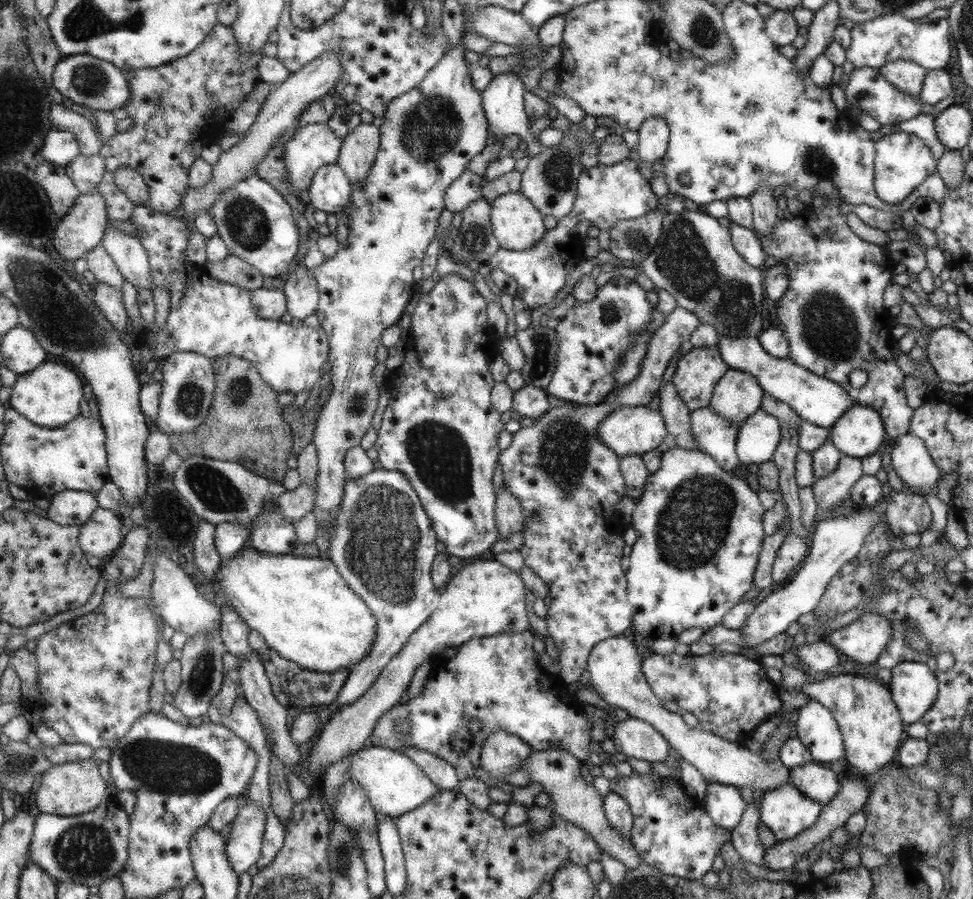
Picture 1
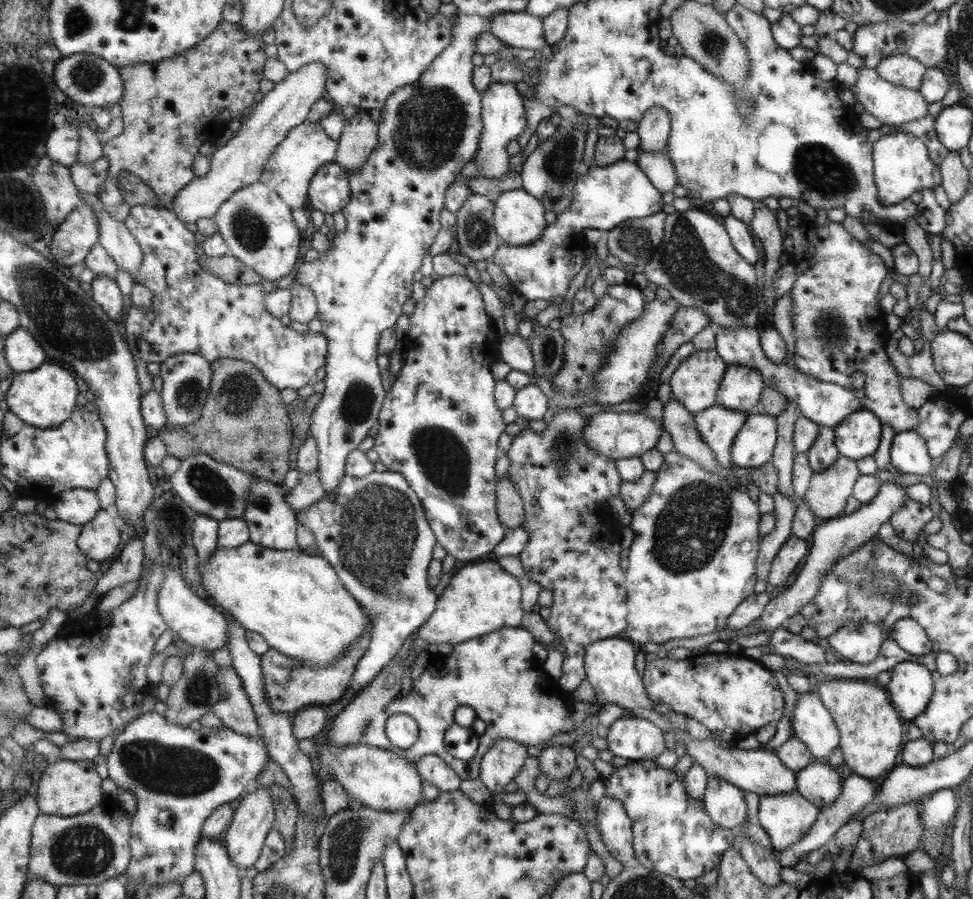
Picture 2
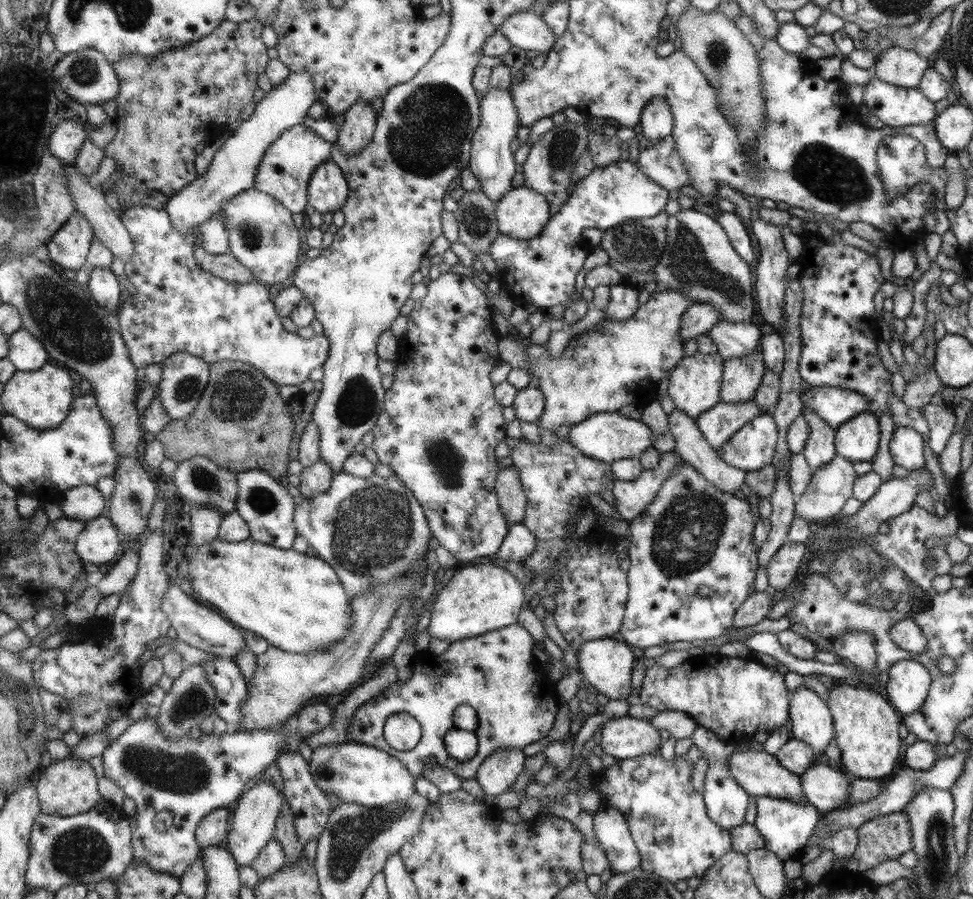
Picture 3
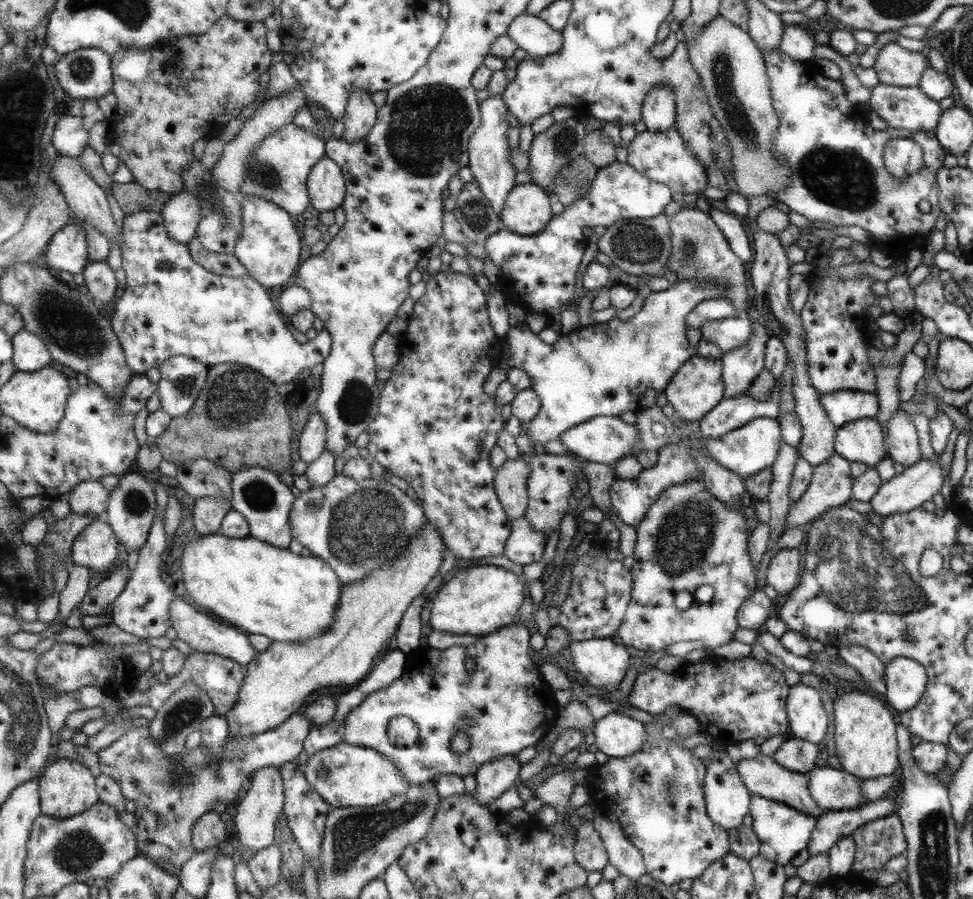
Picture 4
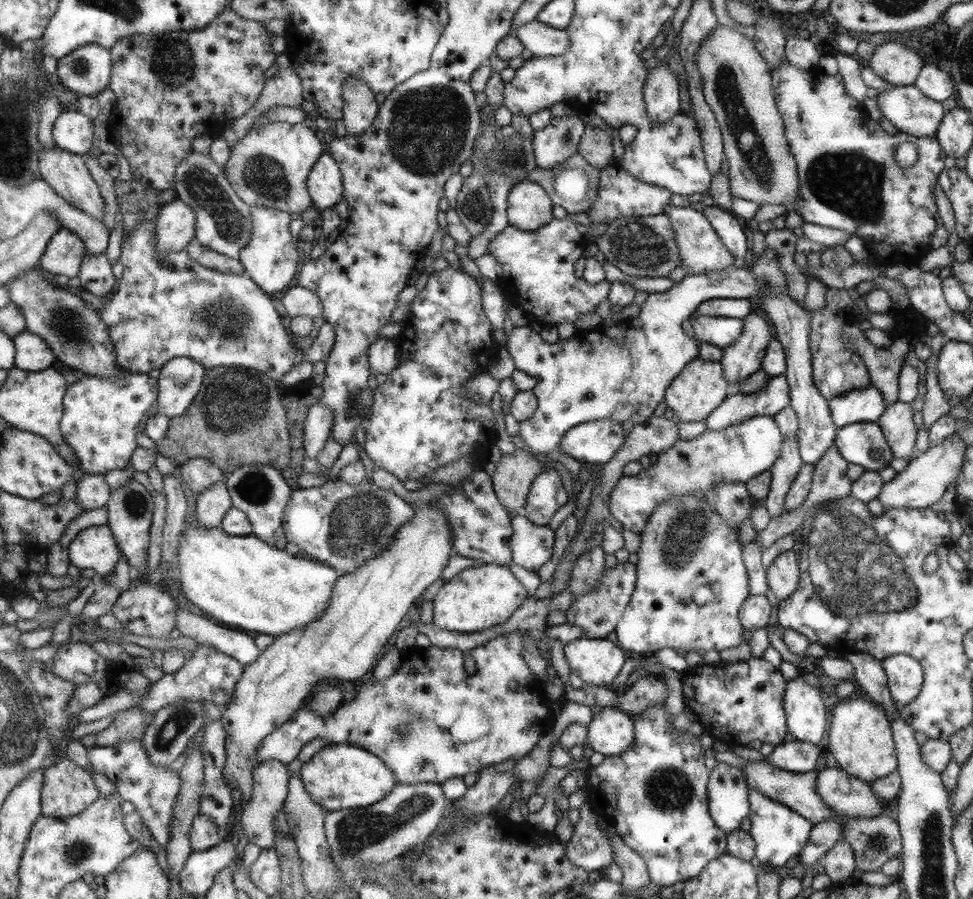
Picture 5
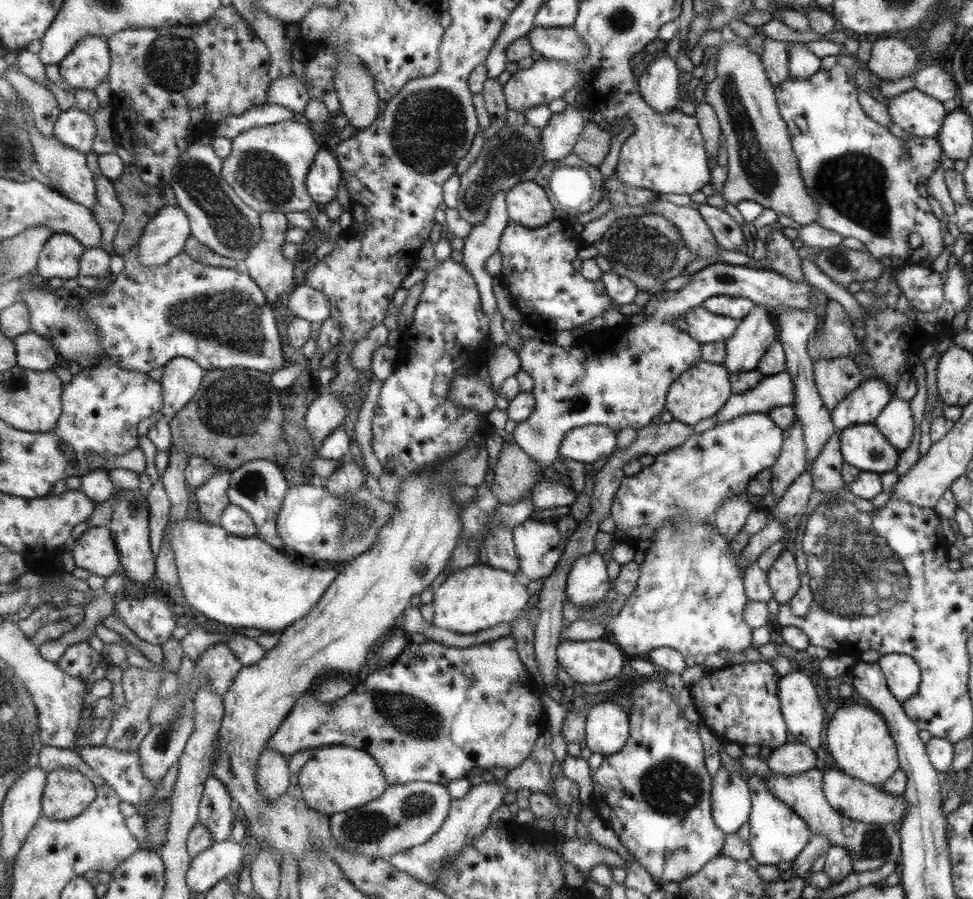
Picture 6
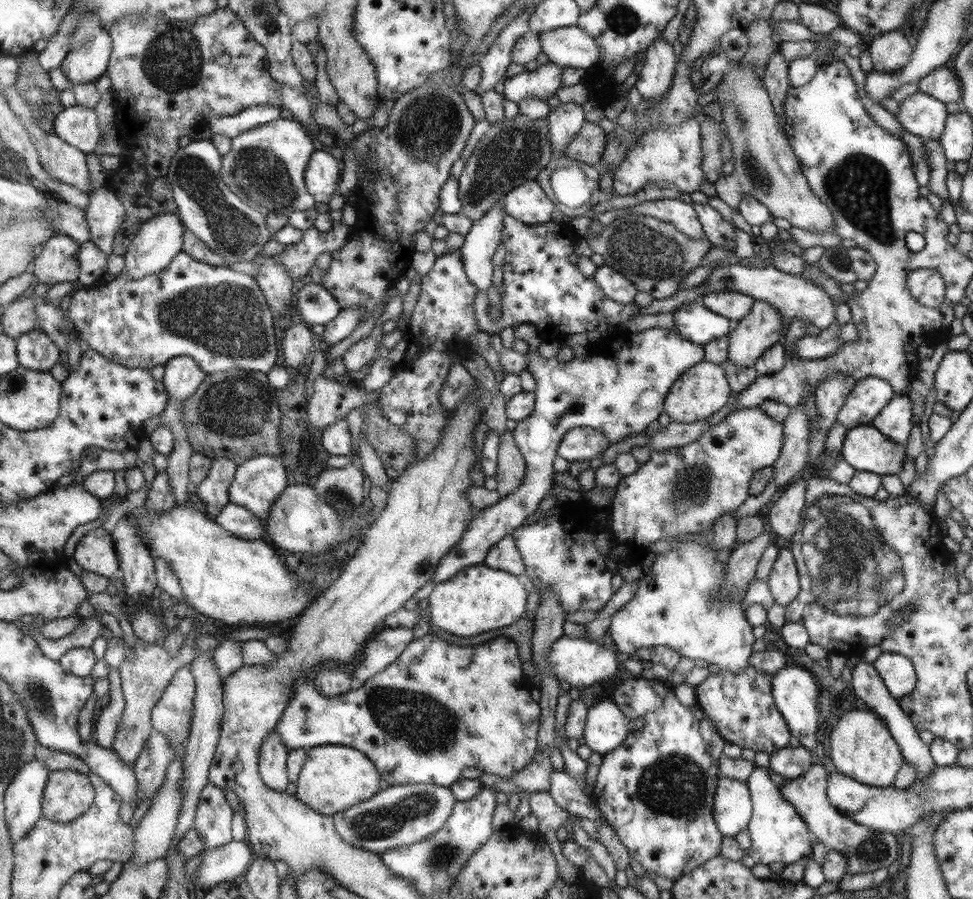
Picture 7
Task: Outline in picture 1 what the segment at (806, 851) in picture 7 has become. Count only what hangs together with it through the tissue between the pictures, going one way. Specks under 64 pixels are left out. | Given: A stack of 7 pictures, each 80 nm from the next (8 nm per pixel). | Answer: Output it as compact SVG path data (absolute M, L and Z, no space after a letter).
M785 783L779 788L763 791L758 804L760 821L773 833L775 843L791 840L819 818L822 805L801 793L793 784Z

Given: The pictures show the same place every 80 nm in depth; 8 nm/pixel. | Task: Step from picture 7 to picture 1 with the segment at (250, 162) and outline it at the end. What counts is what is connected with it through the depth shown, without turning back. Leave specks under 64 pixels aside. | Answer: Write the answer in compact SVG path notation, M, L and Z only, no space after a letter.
M328 123L306 124L296 128L293 138L286 142L284 150L286 177L295 197L298 198L301 192L310 190L313 177L321 167L338 161L343 141Z

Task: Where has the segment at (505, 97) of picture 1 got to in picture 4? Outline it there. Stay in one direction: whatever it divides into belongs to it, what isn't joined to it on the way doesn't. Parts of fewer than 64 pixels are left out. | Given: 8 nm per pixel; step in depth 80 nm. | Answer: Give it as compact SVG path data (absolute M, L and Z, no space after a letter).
M491 94L481 101L481 124L473 131L468 140L468 166L472 172L472 179L478 184L479 191L488 201L493 212L499 218L504 204L507 202L509 192L517 185L514 181L515 169L508 160L508 145L505 131L509 127L505 121L505 114L509 115L507 104L503 96Z

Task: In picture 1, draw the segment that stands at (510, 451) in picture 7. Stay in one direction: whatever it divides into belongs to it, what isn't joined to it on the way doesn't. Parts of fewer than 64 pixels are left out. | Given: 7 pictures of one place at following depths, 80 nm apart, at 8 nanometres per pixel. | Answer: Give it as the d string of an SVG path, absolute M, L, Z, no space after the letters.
M500 487L496 494L496 528L499 540L505 540L507 536L522 532L524 526L519 501L506 489Z

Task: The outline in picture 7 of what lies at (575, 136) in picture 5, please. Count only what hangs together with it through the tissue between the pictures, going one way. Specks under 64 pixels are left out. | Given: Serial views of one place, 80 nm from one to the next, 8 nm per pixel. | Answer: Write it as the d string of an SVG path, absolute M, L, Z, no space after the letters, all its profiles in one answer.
M562 101L550 109L546 116L549 127L549 140L552 154L560 153L572 140L584 123L583 111L578 103Z

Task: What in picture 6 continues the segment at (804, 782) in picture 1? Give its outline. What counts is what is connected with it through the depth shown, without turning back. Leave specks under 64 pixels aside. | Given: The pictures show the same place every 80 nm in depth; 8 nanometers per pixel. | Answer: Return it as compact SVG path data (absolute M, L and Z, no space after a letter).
M827 770L822 773L822 789L826 801L831 808L845 818L865 824L900 824L902 816L908 810L905 799L901 795L883 792L877 786L865 784L847 773L839 770Z

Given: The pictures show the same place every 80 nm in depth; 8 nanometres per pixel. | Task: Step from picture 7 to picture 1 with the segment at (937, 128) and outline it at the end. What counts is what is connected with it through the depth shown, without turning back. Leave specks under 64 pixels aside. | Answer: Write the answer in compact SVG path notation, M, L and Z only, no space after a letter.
M854 68L847 80L845 94L848 106L863 110L867 116L871 116L883 126L901 123L920 114L921 101L889 84L876 69Z

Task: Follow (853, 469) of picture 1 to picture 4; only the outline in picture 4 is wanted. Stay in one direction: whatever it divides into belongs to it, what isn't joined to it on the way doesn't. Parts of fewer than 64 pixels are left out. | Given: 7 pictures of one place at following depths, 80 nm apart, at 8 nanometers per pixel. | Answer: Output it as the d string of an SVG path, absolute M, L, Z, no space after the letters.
M834 453L824 463L815 466L808 488L797 502L789 505L783 529L787 531L795 527L806 527L807 523L816 519L817 516L825 514L839 504L847 503L852 493L850 475L850 463Z

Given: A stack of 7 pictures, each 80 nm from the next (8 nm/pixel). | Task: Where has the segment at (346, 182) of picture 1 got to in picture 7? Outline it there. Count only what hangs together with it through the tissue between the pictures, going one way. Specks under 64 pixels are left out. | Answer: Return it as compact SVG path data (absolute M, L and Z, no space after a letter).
M316 150L311 155L305 176L309 193L317 203L331 202L333 194L336 194L337 184L340 183L342 164L329 152Z

